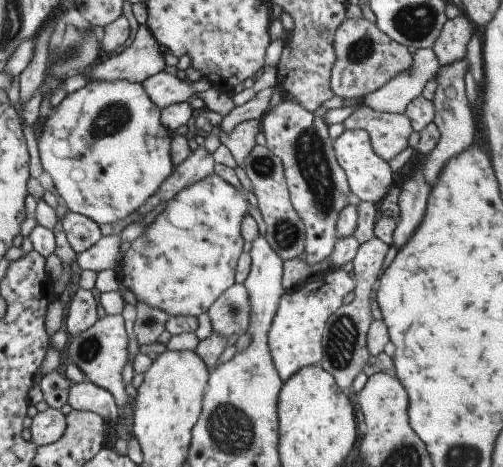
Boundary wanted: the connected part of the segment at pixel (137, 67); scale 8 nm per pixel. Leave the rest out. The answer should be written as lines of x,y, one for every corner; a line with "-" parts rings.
147,24
140,25
136,38
130,46
107,60
98,60
84,74
89,82
128,82
142,83
166,68
159,43

